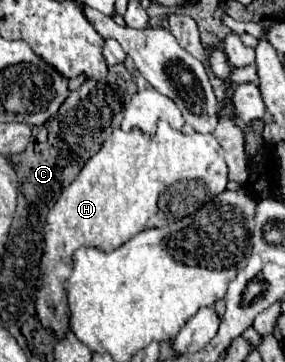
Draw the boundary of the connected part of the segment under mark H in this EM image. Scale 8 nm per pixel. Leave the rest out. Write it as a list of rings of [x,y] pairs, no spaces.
[[[164,121],[158,123],[154,135],[144,135],[138,127],[128,133],[114,129],[102,149],[86,161],[76,181],[62,191],[46,219],[42,281],[36,299],[42,325],[58,337],[68,329],[64,281],[70,277],[72,253],[80,245],[112,251],[144,229],[180,221],[226,189],[226,173],[224,149],[210,133],[184,135]]]

